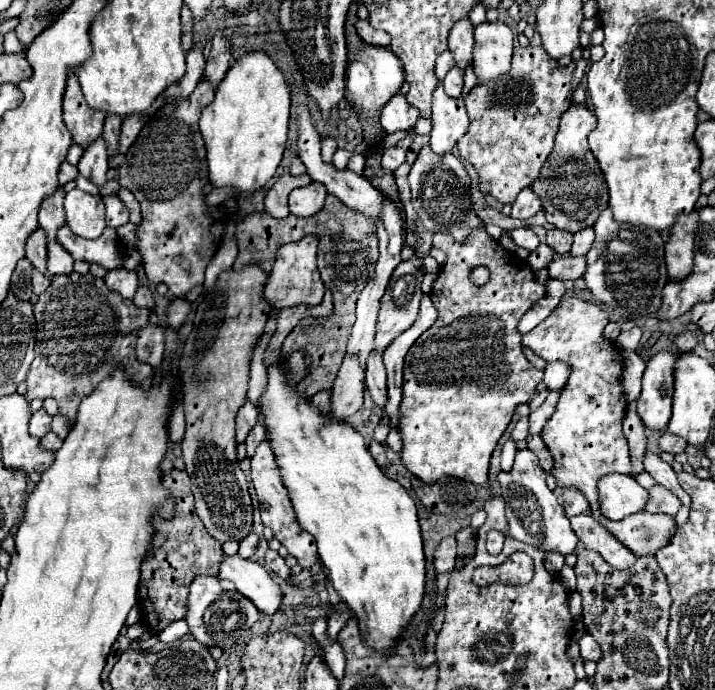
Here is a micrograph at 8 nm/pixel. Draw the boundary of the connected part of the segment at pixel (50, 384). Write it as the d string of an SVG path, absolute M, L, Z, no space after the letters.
M75 271L69 273L69 275L55 275L51 279L49 289L35 303L37 347L35 347L35 359L33 359L29 375L27 375L27 393L25 393L27 401L55 397L57 403L59 403L59 413L67 415L73 421L75 413L77 413L79 399L89 395L97 387L97 383L101 383L101 379L105 379L111 373L111 369L117 367L117 365L123 365L127 369L127 373L139 385L145 385L145 389L147 389L151 385L153 367L137 361L135 341L137 341L139 327L149 321L149 313L151 313L149 309L135 307L133 301L123 299L121 295L109 291L105 287L103 279L99 279L99 277L79 275Z

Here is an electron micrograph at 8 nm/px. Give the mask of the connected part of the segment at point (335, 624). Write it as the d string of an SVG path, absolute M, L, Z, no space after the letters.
M341 607L339 610L335 610L335 613L329 617L329 635L335 639L337 635L339 635L339 631L343 629L343 625L347 623L347 619L351 617L351 611L349 609L345 609L345 607Z

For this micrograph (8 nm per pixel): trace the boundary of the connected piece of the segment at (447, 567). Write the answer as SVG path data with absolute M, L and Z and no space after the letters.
M445 537L435 551L435 561L433 563L435 563L437 573L453 571L455 559L457 559L457 541L455 541L455 537Z

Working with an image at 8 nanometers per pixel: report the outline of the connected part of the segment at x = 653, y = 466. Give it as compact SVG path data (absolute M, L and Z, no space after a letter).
M651 451L645 453L645 471L647 471L659 485L667 487L667 489L669 489L669 491L671 491L685 507L691 505L691 497L689 497L689 495L681 489L681 485L677 483L675 471L671 469L669 463L661 461L659 455L655 455L655 453L651 453Z

